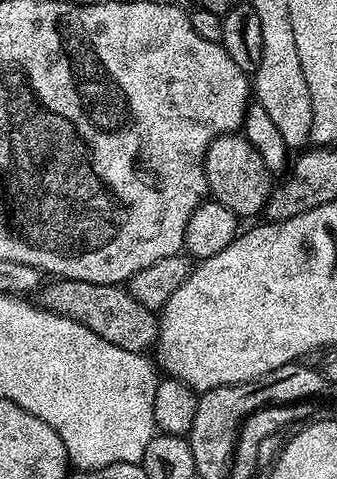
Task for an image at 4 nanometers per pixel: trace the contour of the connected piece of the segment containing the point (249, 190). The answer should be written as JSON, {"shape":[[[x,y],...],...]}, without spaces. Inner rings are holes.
{"shape":[[[243,135],[218,136],[207,148],[205,170],[208,193],[226,209],[232,210],[237,218],[245,220],[258,213],[260,215],[266,209],[273,187],[273,174]]]}

